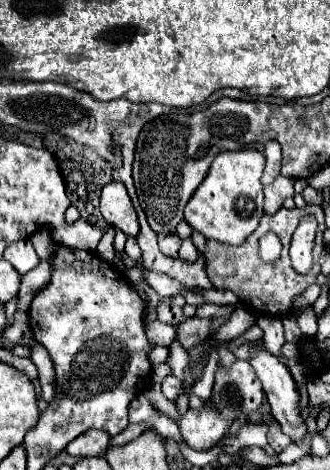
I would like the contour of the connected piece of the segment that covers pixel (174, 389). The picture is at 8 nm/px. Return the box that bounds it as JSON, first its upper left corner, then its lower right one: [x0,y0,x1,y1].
[161,376,181,402]

